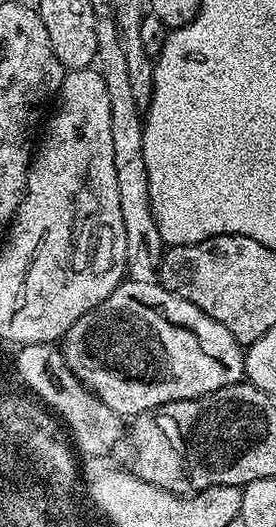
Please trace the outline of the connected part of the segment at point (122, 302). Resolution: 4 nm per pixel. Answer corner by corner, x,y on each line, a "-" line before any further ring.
125,279
118,288
86,315
78,319
62,338
62,352
70,371
88,386
110,411
125,419
159,408
171,401
205,397
227,385
245,380
245,350
240,342
194,303
166,291
156,281

